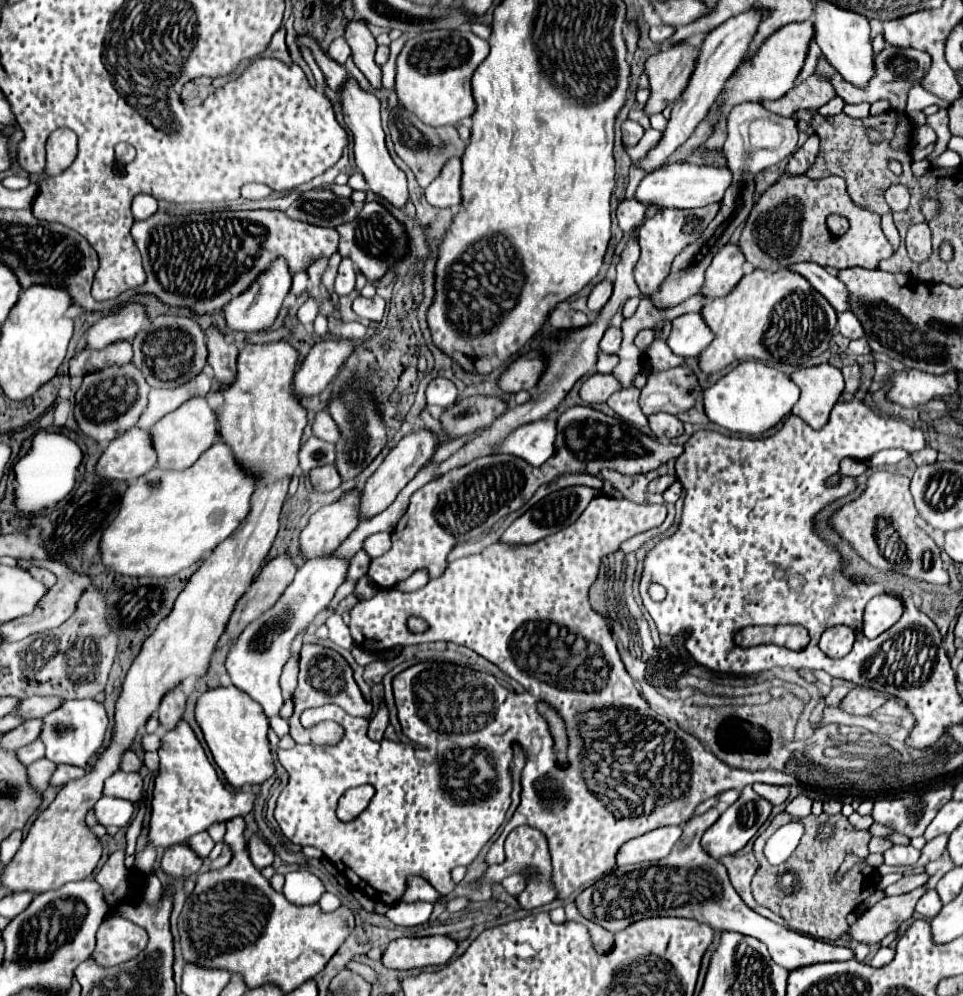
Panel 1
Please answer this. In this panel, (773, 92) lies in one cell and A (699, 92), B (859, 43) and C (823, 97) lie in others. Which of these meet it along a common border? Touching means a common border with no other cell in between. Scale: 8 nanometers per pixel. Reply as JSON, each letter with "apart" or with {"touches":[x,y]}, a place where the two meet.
{"A":{"touches":[729,77]},"B":{"touches":[814,29]},"C":{"touches":[776,98]}}

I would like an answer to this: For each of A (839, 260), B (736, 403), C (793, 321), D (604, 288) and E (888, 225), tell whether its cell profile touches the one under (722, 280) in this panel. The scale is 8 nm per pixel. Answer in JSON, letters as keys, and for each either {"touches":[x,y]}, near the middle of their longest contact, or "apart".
{"A":{"touches":[742,252]},"B":"apart","C":{"touches":[729,291]},"D":"apart","E":"apart"}

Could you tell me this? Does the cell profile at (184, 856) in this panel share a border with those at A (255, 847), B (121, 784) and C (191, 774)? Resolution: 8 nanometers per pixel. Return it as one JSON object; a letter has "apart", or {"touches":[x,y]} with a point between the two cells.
{"A":"apart","B":"apart","C":{"touches":[173,845]}}

